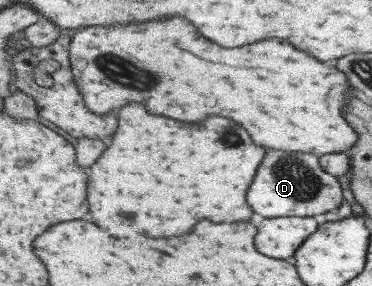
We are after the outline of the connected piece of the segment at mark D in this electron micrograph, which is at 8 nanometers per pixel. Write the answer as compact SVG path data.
M269 150L249 190L249 202L265 218L314 217L337 210L344 199L337 176L323 170L320 155Z

